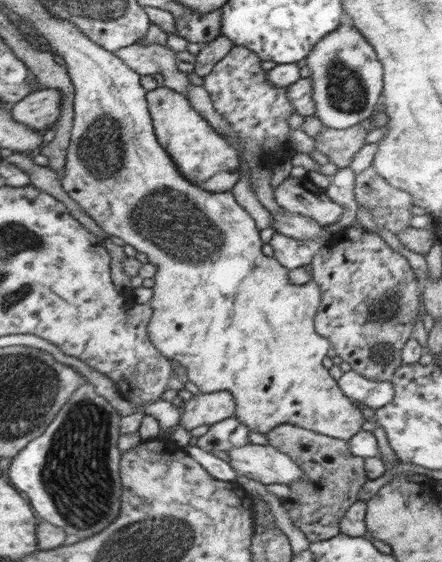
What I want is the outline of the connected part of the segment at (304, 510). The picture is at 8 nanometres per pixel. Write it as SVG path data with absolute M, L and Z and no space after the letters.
M279 424L264 435L269 445L286 453L304 473L304 478L292 485L292 494L280 499L293 526L305 535L309 543L339 535L343 516L353 503L359 501L356 494L368 481L363 471L364 458L355 456L346 441L320 435L298 425Z

